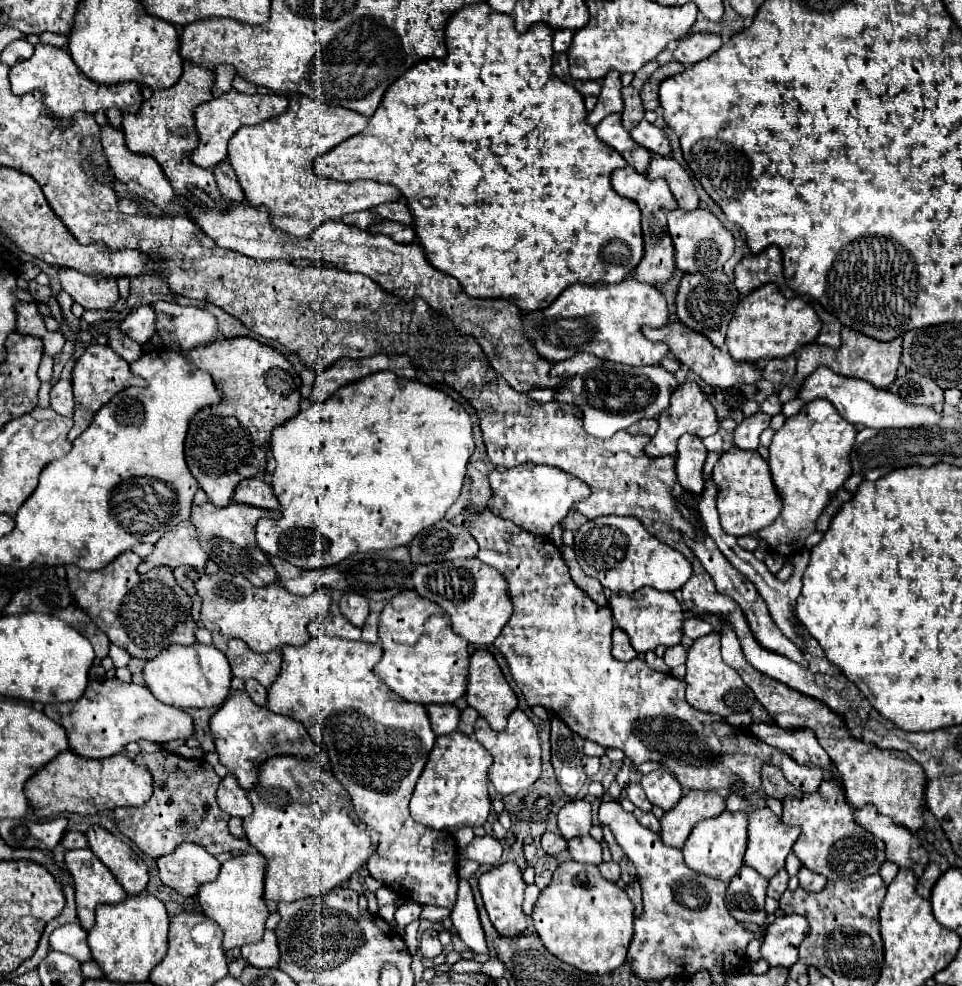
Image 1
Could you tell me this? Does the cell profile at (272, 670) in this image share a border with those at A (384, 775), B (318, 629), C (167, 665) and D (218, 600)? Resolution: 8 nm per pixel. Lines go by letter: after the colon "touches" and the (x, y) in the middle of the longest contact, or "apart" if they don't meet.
A: touches (280, 669)
B: apart
C: touches (229, 664)
D: touches (251, 648)

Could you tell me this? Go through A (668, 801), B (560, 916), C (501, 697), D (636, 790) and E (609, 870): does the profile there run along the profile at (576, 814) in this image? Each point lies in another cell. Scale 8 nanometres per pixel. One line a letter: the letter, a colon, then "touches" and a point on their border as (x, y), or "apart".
A: apart
B: apart
C: apart
D: apart
E: apart

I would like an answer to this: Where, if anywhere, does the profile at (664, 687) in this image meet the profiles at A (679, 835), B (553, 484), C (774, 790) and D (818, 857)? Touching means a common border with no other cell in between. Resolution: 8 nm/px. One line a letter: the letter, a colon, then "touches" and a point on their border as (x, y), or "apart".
A: touches (700, 790)
B: touches (515, 523)
C: touches (782, 774)
D: touches (814, 791)

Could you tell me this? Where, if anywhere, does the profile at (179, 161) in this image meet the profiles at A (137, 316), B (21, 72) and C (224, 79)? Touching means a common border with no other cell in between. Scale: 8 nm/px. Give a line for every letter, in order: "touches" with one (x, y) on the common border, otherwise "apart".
A: apart
B: touches (135, 112)
C: touches (212, 84)

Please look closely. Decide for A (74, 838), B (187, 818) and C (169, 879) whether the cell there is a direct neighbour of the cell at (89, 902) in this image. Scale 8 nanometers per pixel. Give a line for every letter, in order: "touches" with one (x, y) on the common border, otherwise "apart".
A: touches (78, 848)
B: apart
C: apart

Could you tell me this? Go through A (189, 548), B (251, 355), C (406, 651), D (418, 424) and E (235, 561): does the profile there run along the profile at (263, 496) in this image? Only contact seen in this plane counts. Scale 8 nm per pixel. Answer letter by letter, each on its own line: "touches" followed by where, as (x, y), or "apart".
A: apart
B: touches (239, 483)
C: apart
D: touches (275, 496)
E: touches (254, 506)

